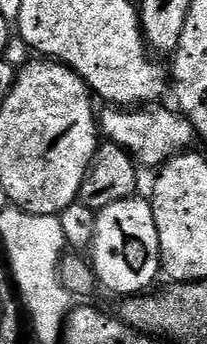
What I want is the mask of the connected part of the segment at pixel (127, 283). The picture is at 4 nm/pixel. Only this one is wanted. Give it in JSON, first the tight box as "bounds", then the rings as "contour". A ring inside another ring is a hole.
{"bounds":[92,196,162,295],"contour":[[[131,196],[120,202],[99,210],[96,215],[94,239],[92,244],[92,266],[103,290],[111,289],[119,295],[145,294],[157,277],[160,277],[162,267],[162,252],[160,251],[160,235],[156,231],[156,219],[149,200],[137,201],[137,196]]]}

